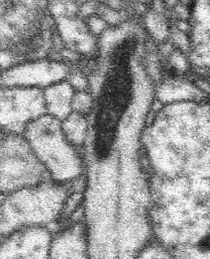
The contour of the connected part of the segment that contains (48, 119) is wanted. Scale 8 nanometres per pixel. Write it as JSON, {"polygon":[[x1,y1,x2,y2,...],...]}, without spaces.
{"polygon":[[45,113,30,120,22,134,51,178,66,185,84,172,77,147,67,139,61,121]]}

